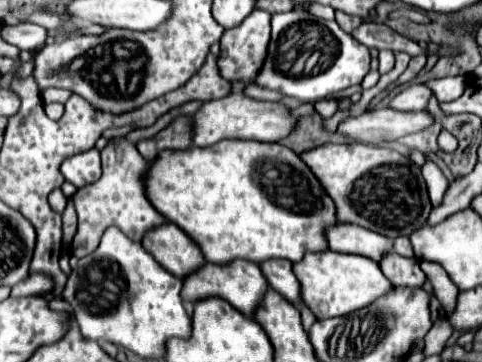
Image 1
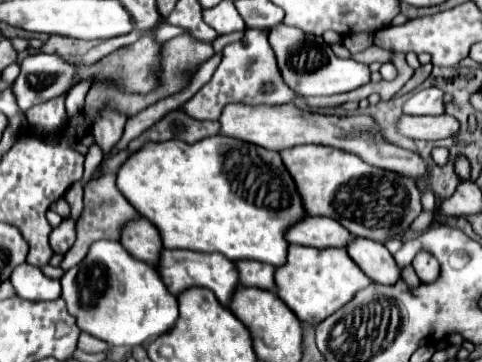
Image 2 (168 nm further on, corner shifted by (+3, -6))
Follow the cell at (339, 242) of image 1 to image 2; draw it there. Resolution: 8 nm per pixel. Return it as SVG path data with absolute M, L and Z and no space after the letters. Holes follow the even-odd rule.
M306 215L304 223L296 223L294 227L290 227L290 231L286 231L288 243L308 245L308 247L316 247L316 249L346 247L346 243L350 239L352 239L352 235L344 227L340 227L338 221L310 217L310 215Z

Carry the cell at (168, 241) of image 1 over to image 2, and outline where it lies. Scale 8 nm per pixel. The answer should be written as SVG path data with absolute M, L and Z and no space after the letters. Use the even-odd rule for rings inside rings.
M144 217L130 219L130 223L126 223L122 227L120 243L122 243L122 247L126 247L126 251L132 257L136 257L140 261L156 265L160 259L162 241L160 241L158 229Z

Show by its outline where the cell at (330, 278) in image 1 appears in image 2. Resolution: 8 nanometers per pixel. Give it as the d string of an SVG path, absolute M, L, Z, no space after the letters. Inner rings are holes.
M290 245L288 251L288 259L286 263L276 269L276 295L294 311L294 315L310 325L318 325L320 321L324 321L328 315L332 315L334 311L338 311L340 307L344 307L354 295L356 291L360 291L362 287L370 285L370 279L362 273L362 269L348 257L346 251L338 251L336 247L328 247L328 249L314 249L314 247L302 247L302 245Z

